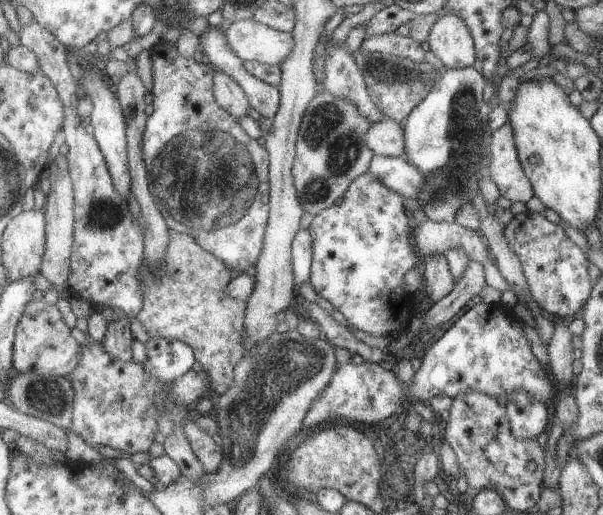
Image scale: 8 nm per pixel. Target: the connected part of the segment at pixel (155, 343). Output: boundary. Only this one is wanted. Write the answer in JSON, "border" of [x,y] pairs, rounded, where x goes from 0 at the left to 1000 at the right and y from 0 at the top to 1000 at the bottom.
{"border":[[[249,656],[244,662],[247,697],[237,703],[240,717],[267,728],[274,744],[285,744],[308,726],[328,697],[323,678],[305,662],[287,656]]]}

